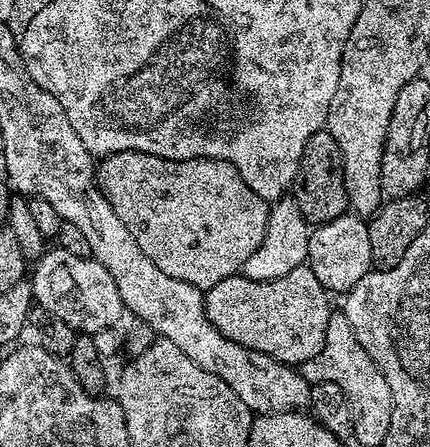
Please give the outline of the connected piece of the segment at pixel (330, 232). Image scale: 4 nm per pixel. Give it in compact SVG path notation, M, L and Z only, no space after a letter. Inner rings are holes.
M346 213L334 221L313 226L308 236L308 262L306 266L318 277L325 291L347 293L351 291L373 266L374 252L370 245L368 223L355 213Z

